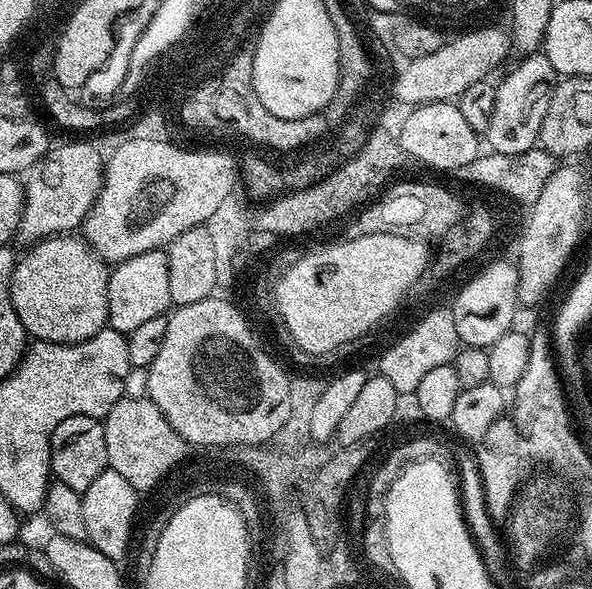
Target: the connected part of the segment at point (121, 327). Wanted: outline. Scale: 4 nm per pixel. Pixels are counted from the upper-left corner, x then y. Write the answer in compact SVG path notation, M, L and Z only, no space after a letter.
M163 248L146 250L146 254L134 254L121 264L115 265L108 273L106 302L108 303L107 327L125 334L134 331L137 326L142 326L149 318L165 315L173 307L170 298L167 251Z

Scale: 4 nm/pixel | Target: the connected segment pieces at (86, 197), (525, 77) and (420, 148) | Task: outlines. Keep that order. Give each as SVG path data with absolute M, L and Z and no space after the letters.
M92 142L49 147L48 153L28 169L23 181L24 209L20 215L19 239L35 242L45 236L68 234L79 229L100 196L103 185L104 167L97 160Z
M540 50L527 53L505 74L504 81L496 84L494 118L490 118L486 133L486 144L491 151L522 154L537 147L542 118L546 118L546 106L550 106L550 94L556 88L557 79L558 73L550 66L550 58Z
M455 103L422 104L413 107L407 115L400 131L400 151L405 157L413 156L418 163L440 172L452 172L455 168L467 169L468 164L481 155L481 137L470 130L466 117Z

